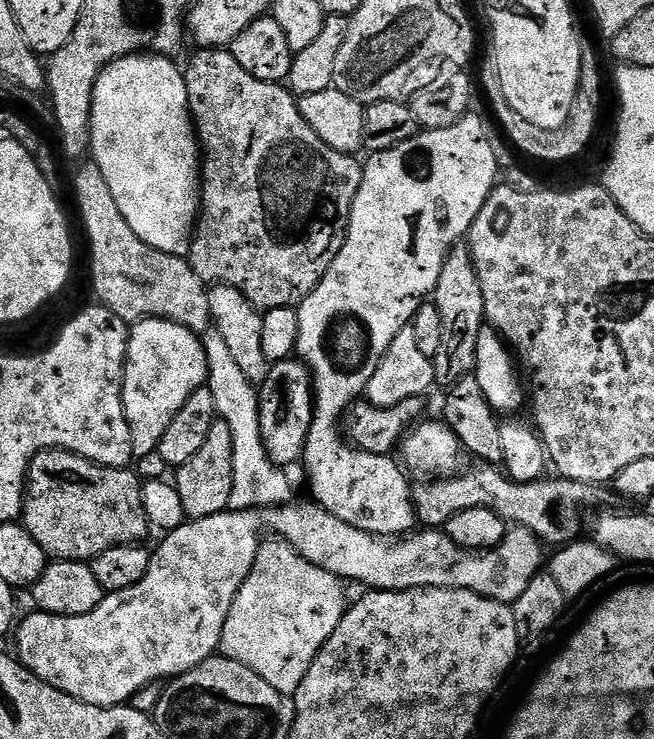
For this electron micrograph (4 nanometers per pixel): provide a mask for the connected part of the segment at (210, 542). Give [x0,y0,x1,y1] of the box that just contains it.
[14,510,261,708]

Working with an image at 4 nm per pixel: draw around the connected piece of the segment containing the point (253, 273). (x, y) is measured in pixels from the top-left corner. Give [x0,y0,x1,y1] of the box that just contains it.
[183,48,364,310]

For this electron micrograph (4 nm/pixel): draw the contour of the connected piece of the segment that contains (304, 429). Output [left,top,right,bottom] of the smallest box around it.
[256,358,312,466]

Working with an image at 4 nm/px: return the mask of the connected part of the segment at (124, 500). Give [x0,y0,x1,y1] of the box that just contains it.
[22,448,150,562]

